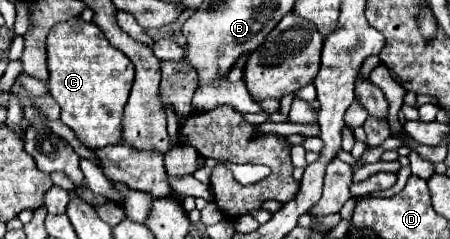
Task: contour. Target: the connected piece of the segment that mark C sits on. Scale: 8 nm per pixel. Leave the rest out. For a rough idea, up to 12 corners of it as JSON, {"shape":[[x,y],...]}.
{"shape":[[81,17],[47,35],[47,89],[85,147],[121,141],[133,63]]}

